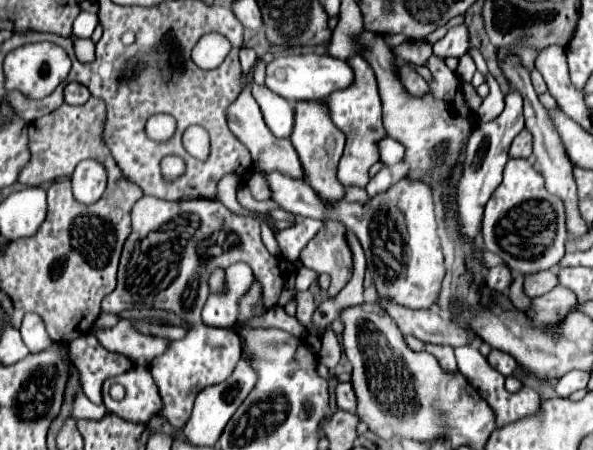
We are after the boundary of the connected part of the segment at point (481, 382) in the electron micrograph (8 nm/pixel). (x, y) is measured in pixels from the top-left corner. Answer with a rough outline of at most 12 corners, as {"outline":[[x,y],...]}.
{"outline":[[457,347],[457,367],[505,427],[537,411],[539,395],[505,389],[505,377],[475,347]]}

